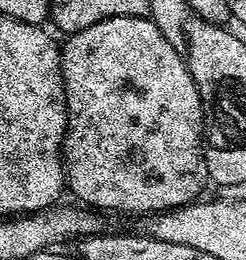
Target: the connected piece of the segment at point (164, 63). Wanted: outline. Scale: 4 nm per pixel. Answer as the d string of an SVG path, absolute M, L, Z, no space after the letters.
M116 16L103 22L95 22L95 26L87 26L83 30L72 33L65 45L59 48L61 54L61 87L63 89L63 143L61 155L65 165L65 177L68 191L78 196L82 205L93 210L106 208L109 212L168 212L174 208L182 208L185 204L194 203L202 195L201 187L207 184L207 166L205 165L205 146L203 129L205 115L201 109L199 90L179 54L159 34L159 26L143 16Z

